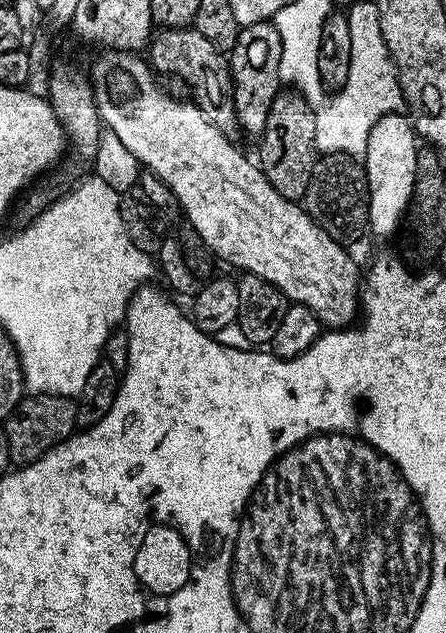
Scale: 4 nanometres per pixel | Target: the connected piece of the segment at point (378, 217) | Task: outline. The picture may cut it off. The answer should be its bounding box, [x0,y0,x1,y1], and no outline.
[365,113,417,235]

